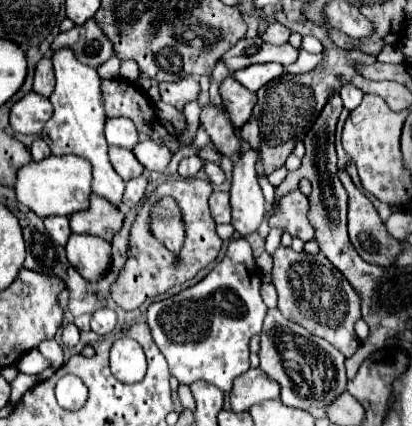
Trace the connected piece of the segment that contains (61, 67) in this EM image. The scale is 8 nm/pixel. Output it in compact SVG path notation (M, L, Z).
M61 49L53 57L53 67L55 67L55 89L49 97L53 103L53 117L47 121L43 127L41 137L51 149L51 155L77 155L83 157L91 163L93 171L93 181L91 181L91 193L101 195L109 199L113 205L121 205L121 193L125 189L125 181L115 173L113 165L109 163L107 157L107 141L103 135L103 125L105 125L105 113L99 97L99 85L101 79L93 67L87 67L79 63L73 55L71 49Z

